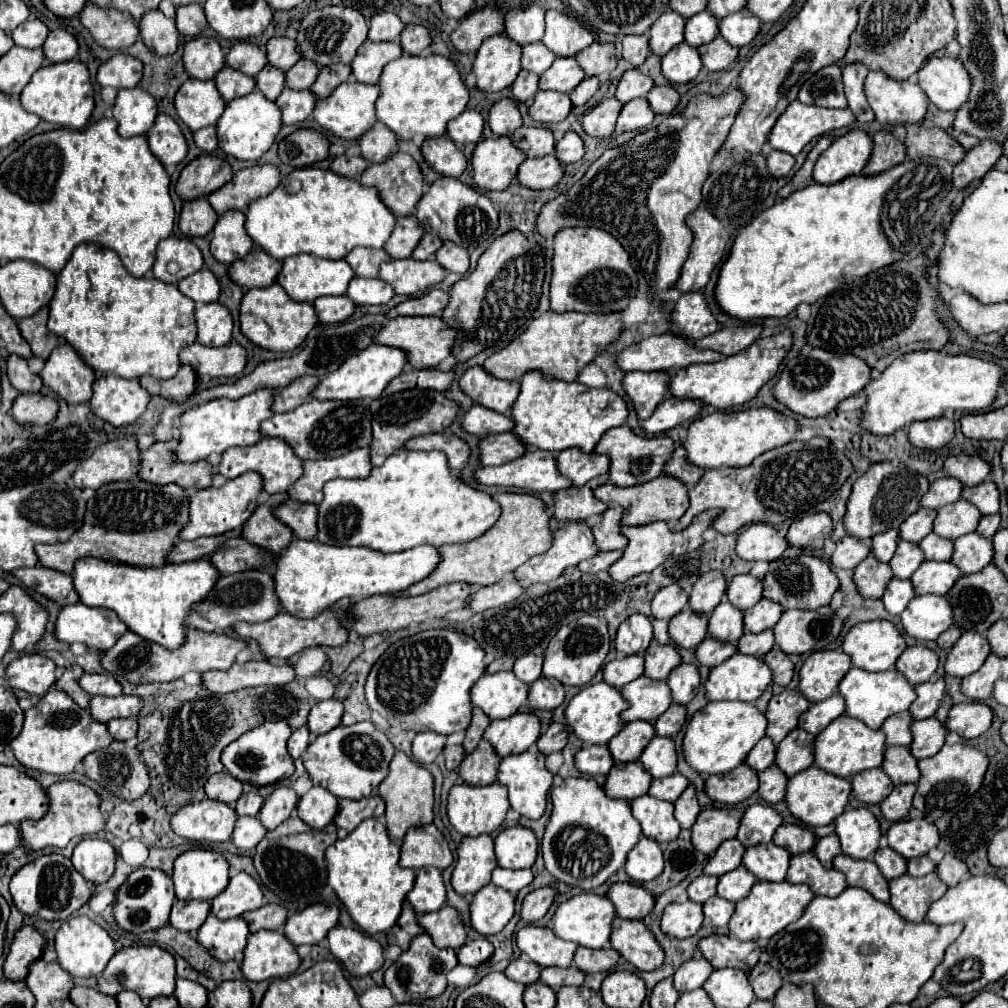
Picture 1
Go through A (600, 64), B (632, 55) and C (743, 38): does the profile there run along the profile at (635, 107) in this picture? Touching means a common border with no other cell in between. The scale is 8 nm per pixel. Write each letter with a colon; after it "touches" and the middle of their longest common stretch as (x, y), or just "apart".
A: apart
B: apart
C: apart

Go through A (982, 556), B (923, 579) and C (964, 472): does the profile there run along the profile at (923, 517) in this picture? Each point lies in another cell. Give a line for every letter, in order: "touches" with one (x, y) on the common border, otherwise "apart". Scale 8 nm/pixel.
A: apart
B: apart
C: apart

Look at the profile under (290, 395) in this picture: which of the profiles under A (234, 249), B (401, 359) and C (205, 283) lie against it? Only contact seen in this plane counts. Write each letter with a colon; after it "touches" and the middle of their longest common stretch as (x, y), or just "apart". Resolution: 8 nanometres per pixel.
A: apart
B: touches (315, 387)
C: apart

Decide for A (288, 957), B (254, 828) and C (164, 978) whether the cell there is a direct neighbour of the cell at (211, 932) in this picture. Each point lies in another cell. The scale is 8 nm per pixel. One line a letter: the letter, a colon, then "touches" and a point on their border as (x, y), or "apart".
A: touches (245, 944)
B: apart
C: apart

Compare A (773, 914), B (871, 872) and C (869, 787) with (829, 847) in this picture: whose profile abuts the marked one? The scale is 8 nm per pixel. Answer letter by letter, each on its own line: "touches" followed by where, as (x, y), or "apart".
A: apart
B: touches (833, 859)
C: apart

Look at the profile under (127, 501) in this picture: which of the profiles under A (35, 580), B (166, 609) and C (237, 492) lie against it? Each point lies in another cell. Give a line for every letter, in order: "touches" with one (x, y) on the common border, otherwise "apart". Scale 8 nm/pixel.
A: touches (54, 569)
B: touches (116, 562)
C: touches (189, 516)

